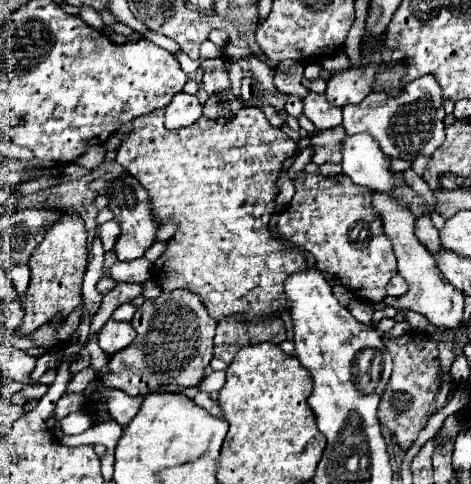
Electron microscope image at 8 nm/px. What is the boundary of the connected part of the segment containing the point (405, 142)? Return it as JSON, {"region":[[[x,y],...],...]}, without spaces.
{"region":[[[424,76],[410,82],[398,96],[388,96],[384,92],[370,92],[360,104],[344,106],[344,122],[348,134],[368,132],[372,134],[380,148],[392,158],[432,154],[444,142],[444,98],[440,86],[434,78]]]}

